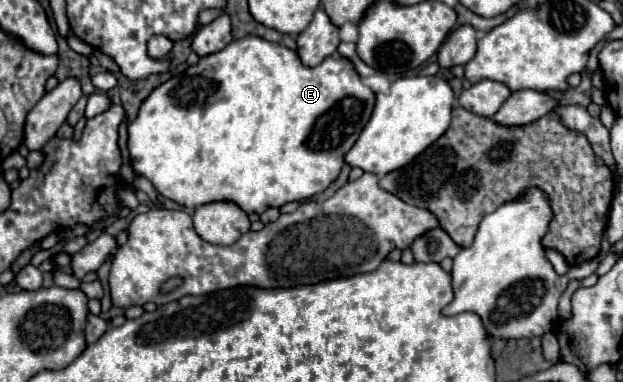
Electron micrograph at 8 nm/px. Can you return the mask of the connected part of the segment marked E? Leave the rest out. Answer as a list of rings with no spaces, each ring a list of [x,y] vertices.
[[[247,35],[243,39],[231,41],[223,51],[217,51],[215,55],[207,55],[199,59],[195,67],[189,67],[183,75],[169,79],[167,83],[159,85],[141,105],[139,115],[135,121],[129,123],[129,155],[133,161],[133,169],[147,177],[153,187],[167,199],[173,199],[175,203],[183,207],[199,207],[203,203],[211,203],[215,199],[231,199],[233,203],[239,203],[243,211],[247,213],[263,213],[267,207],[281,207],[289,201],[305,201],[313,195],[325,191],[337,177],[341,167],[345,165],[345,153],[355,145],[359,139],[363,127],[367,125],[371,113],[375,107],[375,93],[361,83],[359,73],[355,71],[355,65],[341,57],[331,55],[323,63],[315,67],[307,67],[301,63],[297,51],[291,51],[279,43],[265,41],[257,35]]]

